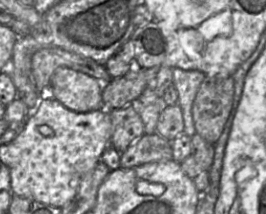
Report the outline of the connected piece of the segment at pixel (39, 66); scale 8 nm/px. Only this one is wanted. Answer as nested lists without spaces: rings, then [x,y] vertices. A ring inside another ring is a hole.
[[[44,48],[35,52],[31,58],[36,88],[42,90],[40,98],[46,95],[52,74],[60,67],[81,71],[99,80],[102,84],[108,84],[112,80],[105,65],[60,48]]]

